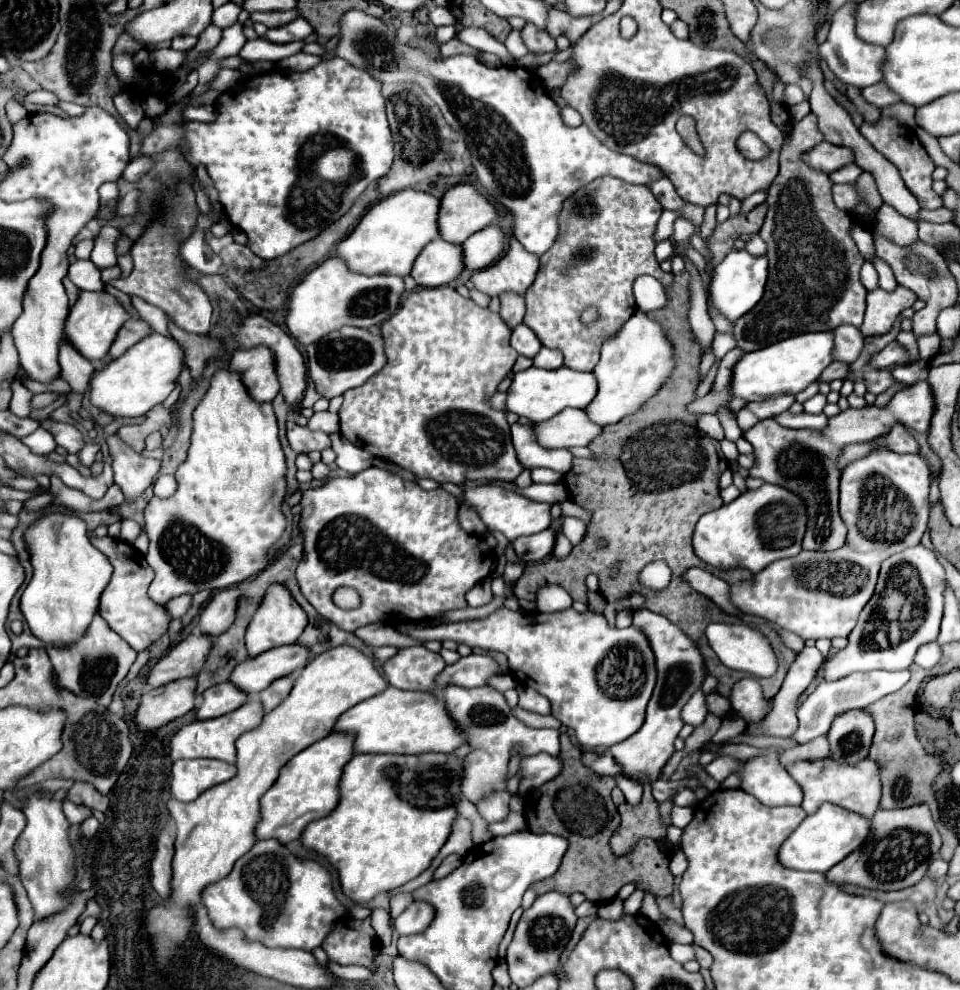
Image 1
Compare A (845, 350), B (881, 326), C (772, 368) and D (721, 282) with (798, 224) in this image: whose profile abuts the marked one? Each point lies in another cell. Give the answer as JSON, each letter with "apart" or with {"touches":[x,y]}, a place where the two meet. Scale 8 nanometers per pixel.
{"A":{"touches":[846,324]},"B":{"touches":[865,309]},"C":{"touches":[788,337]},"D":{"touches":[763,292]}}

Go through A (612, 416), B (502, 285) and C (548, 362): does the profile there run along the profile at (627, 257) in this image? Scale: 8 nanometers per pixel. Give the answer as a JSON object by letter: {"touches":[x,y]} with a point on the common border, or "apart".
{"A":{"touches":[612,335]},"B":{"touches":[535,276]},"C":{"touches":[558,350]}}

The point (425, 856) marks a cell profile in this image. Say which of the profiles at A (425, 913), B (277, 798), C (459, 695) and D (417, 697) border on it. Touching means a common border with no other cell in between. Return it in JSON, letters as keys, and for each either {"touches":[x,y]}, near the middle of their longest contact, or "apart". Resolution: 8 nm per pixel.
{"A":"apart","B":{"touches":[338,801]},"C":{"touches":[462,778]},"D":{"touches":[404,753]}}

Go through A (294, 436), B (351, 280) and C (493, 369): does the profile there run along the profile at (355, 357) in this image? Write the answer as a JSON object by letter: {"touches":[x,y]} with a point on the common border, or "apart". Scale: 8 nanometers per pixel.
{"A":"apart","B":{"touches":[338,330]},"C":{"touches":[379,370]}}

